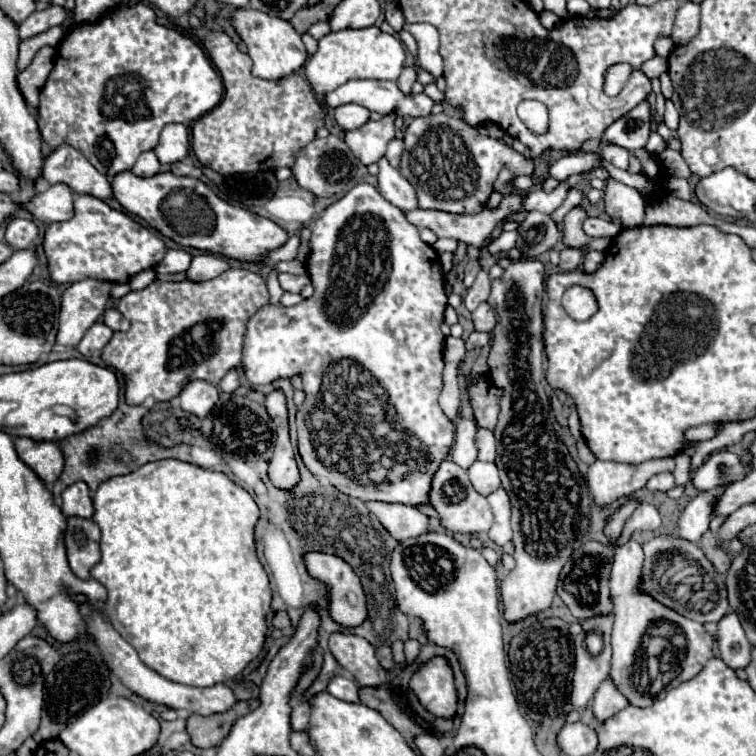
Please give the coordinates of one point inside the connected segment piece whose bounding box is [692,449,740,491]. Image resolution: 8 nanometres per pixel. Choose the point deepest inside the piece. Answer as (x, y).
(711, 475)

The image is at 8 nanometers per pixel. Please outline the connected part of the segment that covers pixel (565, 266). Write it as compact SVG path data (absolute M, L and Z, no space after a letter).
M574 247L562 249L560 265L558 265L560 271L576 271L582 265L582 257L584 257L584 253L580 249L574 249Z

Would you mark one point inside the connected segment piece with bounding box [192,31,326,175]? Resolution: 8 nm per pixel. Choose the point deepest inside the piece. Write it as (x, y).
(260, 125)

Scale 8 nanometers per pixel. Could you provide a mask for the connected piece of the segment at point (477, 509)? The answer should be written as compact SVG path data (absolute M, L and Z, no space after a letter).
M444 461L434 473L430 505L440 513L442 525L452 533L486 533L492 525L492 511L486 497L472 487L468 471L454 461Z

